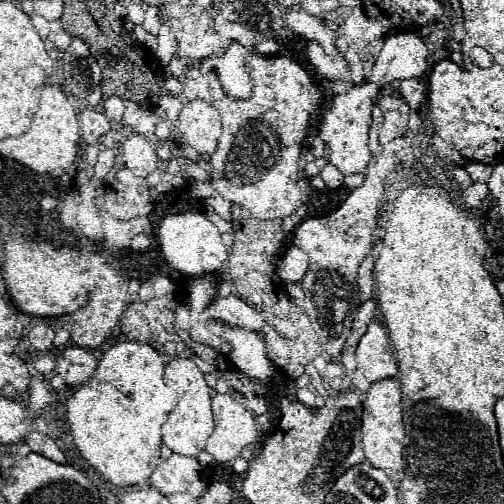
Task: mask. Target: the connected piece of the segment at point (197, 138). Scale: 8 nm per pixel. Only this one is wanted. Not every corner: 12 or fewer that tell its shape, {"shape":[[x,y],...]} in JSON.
{"shape":[[185,102],[177,118],[183,140],[201,154],[223,132],[219,110]]}

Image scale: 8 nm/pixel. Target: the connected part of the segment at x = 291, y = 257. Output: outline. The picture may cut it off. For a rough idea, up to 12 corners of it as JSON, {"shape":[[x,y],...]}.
{"shape":[[291,246],[281,262],[279,276],[297,282],[309,270],[309,256]]}

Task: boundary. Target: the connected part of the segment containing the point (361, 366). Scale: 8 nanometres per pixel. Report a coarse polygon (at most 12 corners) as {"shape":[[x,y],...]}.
{"shape":[[375,322],[355,352],[369,382],[397,376],[391,340]]}

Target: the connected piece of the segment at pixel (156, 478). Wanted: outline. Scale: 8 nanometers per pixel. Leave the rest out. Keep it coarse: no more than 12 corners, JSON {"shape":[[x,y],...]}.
{"shape":[[171,454],[149,484],[163,496],[185,492],[199,462]]}

